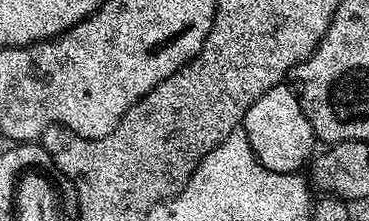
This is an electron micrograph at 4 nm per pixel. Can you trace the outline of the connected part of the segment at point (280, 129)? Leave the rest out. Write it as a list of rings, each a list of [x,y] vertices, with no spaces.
[[[288,85],[266,89],[266,93],[262,93],[250,109],[246,109],[242,126],[246,137],[250,137],[256,159],[274,173],[290,175],[299,172],[300,166],[304,162],[305,166],[313,158],[318,147],[314,129],[310,121],[306,121],[306,113],[302,113],[302,105],[295,91]]]

